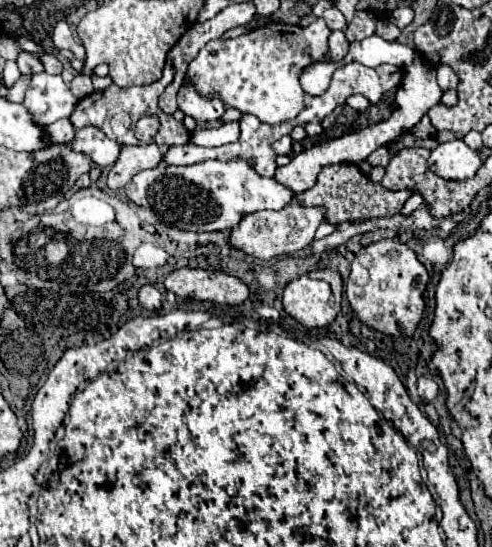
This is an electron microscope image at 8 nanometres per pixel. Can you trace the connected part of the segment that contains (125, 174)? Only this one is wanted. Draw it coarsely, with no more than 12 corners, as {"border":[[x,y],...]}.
{"border":[[156,144],[122,146],[108,172],[108,188],[120,190],[134,174],[156,168]]}

